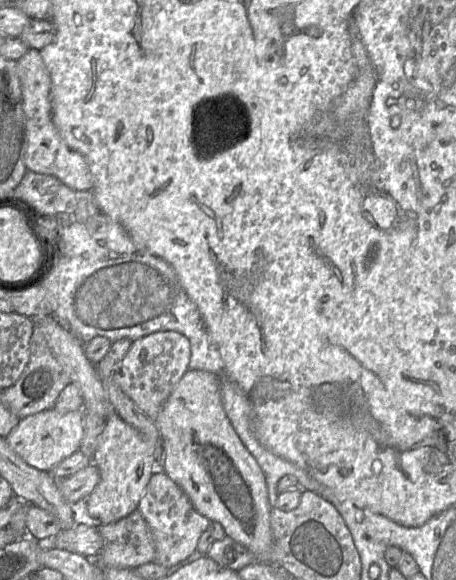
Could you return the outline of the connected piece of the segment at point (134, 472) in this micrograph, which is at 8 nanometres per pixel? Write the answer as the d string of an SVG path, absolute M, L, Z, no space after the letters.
M116 412L106 418L92 463L99 469L100 482L85 502L77 507L85 511L86 516L97 527L116 522L136 510L152 473L157 469L155 450Z

